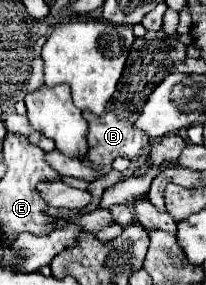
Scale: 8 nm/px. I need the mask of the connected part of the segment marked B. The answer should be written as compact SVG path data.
M148 31L144 39L136 39L122 79L118 81L118 91L114 93L114 99L110 99L110 103L106 105L106 115L98 117L98 115L90 115L90 111L86 113L86 121L88 121L88 155L84 155L86 161L90 161L94 167L108 167L116 157L124 157L130 161L138 161L146 147L150 145L150 137L134 127L134 121L138 119L142 105L146 103L146 99L150 97L150 91L154 91L154 85L158 85L174 67L174 63L180 63L186 59L186 45L180 45L178 35L168 37L164 35L164 31Z

